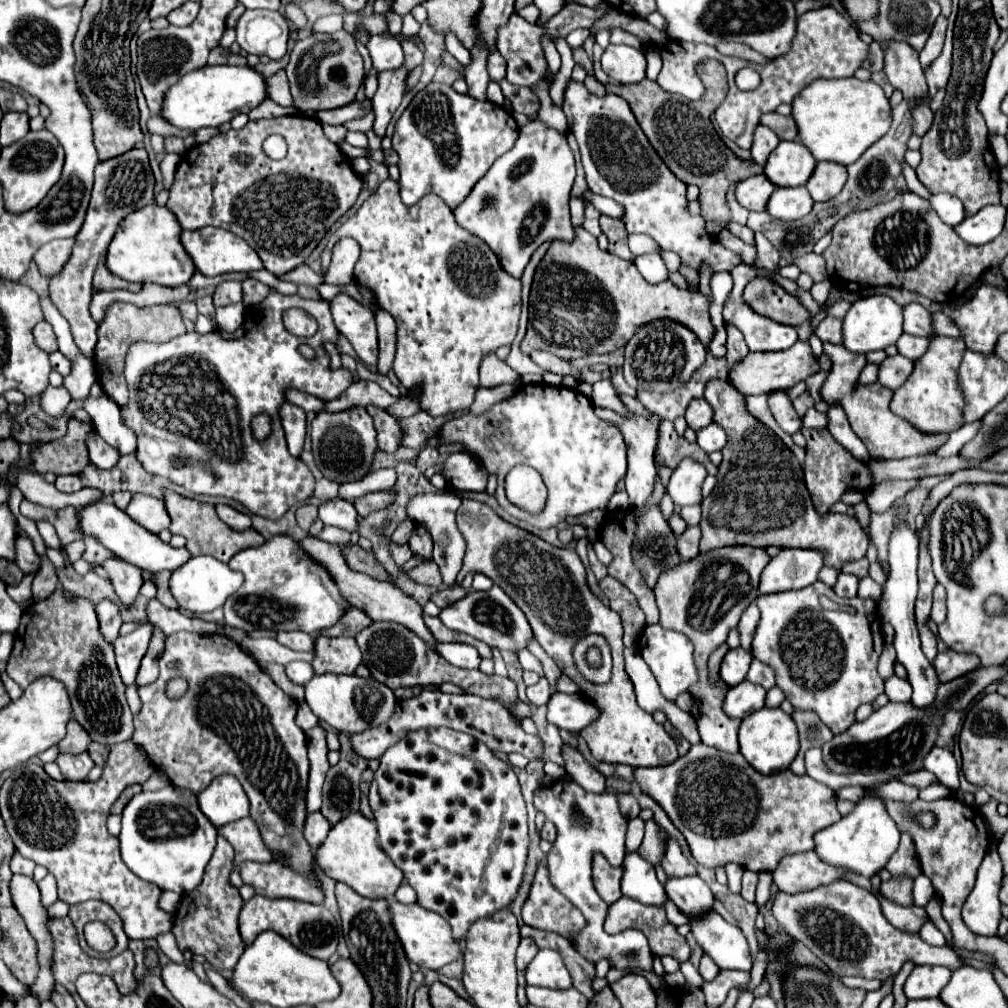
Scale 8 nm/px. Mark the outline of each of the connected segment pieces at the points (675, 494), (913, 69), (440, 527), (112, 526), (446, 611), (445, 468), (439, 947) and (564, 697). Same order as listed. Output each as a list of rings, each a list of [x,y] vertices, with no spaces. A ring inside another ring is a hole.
[[[683,458],[673,470],[669,480],[669,496],[677,506],[691,506],[701,502],[701,484],[707,470],[701,462],[693,458]]]
[[[889,40],[885,50],[885,74],[889,82],[903,92],[905,100],[915,102],[927,92],[925,74],[919,64],[919,54],[901,40]]]
[[[451,490],[417,494],[405,506],[407,516],[415,524],[423,524],[425,530],[429,532],[429,536],[433,540],[433,560],[437,562],[437,566],[441,570],[443,584],[447,584],[447,586],[455,584],[455,578],[457,578],[457,572],[461,570],[461,562],[463,562],[463,554],[465,554],[465,540],[455,524],[455,514],[457,514],[459,506],[461,506],[461,498]]]
[[[97,500],[93,504],[87,504],[85,508],[79,508],[77,514],[79,514],[79,530],[85,536],[93,536],[107,550],[121,556],[129,564],[135,564],[141,570],[147,570],[147,572],[171,570],[173,572],[191,558],[187,548],[171,548],[167,542],[161,542],[155,534],[151,534],[143,526],[135,524],[123,510],[119,510],[109,500]]]
[[[493,586],[487,592],[467,594],[463,600],[443,608],[439,618],[447,628],[465,632],[477,640],[483,640],[489,648],[497,648],[497,650],[519,652],[519,650],[525,650],[529,640],[533,638],[533,630],[531,630],[525,614],[499,586]]]
[[[451,454],[441,466],[431,466],[424,475],[429,480],[434,474],[441,474],[447,486],[461,492],[483,492],[487,484],[487,472],[473,456]]]
[[[397,900],[389,902],[389,912],[391,912],[393,928],[401,940],[401,946],[405,948],[405,956],[409,962],[415,962],[429,970],[439,970],[441,966],[461,958],[463,954],[461,944],[451,936],[449,924],[437,912],[425,910],[419,904],[401,904]]]
[[[553,694],[547,708],[547,722],[571,732],[579,732],[597,718],[597,708],[575,694]]]

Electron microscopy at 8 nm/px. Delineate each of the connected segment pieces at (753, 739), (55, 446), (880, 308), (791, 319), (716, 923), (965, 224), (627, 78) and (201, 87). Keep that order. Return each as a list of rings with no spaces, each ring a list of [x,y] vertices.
[[[765,706],[741,722],[739,746],[741,746],[741,754],[745,756],[745,760],[749,760],[749,764],[753,764],[753,768],[757,768],[757,772],[771,774],[777,770],[785,770],[785,768],[789,768],[789,764],[793,762],[793,758],[799,752],[797,726],[795,726],[793,718],[789,714],[785,714],[781,708]]]
[[[75,418],[69,420],[67,436],[47,442],[33,452],[35,470],[39,474],[53,472],[53,474],[79,474],[85,464],[89,464],[87,452],[87,438],[91,434],[89,422],[79,422]]]
[[[865,296],[853,302],[843,320],[843,344],[851,352],[867,354],[871,350],[883,350],[903,334],[903,308],[889,296]]]
[[[759,276],[745,286],[743,298],[753,310],[757,310],[757,314],[793,328],[801,326],[811,318],[811,312],[801,306],[795,296],[791,296],[779,284],[763,280]]]
[[[711,910],[701,920],[693,922],[691,932],[721,970],[751,970],[751,952],[743,932],[725,922],[717,912]]]
[[[985,206],[975,216],[965,218],[959,226],[955,226],[955,230],[967,244],[987,244],[1001,234],[1005,212],[1007,210],[1003,206]]]
[[[609,44],[601,56],[603,70],[619,84],[637,84],[645,78],[645,56],[625,44]]]
[[[205,66],[185,74],[165,94],[163,118],[173,126],[185,130],[199,130],[205,126],[221,126],[231,122],[237,114],[249,114],[255,106],[267,100],[267,78],[251,66]]]

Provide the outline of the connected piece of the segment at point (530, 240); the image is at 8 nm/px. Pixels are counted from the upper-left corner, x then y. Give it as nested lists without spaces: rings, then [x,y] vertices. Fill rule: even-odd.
[[[533,118],[519,130],[515,146],[505,152],[475,184],[453,214],[457,224],[485,240],[499,256],[501,266],[521,278],[531,254],[543,242],[573,242],[575,228],[569,214],[569,196],[575,180],[573,152],[561,132]]]

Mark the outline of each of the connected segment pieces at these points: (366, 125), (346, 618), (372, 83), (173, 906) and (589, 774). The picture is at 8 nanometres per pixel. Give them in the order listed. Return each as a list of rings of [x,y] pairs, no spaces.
[[[371,107],[370,113],[367,116],[365,116],[363,119],[350,120],[349,122],[343,124],[343,126],[348,130],[362,131],[366,133],[372,128],[373,122],[374,122],[374,113]]]
[[[351,608],[349,612],[345,612],[337,624],[337,632],[339,634],[347,634],[347,636],[357,636],[357,632],[361,632],[363,628],[367,628],[373,620],[359,608]]]
[[[372,67],[369,76],[365,82],[365,95],[370,100],[370,102],[372,102],[374,93],[376,92],[378,87],[377,78],[378,78],[378,72],[374,67]]]
[[[163,892],[161,898],[159,898],[159,908],[173,914],[173,912],[177,910],[179,900],[181,900],[181,896],[177,896],[177,894],[173,894],[173,892]]]
[[[563,744],[561,756],[565,760],[567,774],[571,774],[571,778],[575,782],[579,782],[585,790],[599,792],[599,794],[605,790],[605,776],[603,776],[603,772],[599,772],[593,764],[589,764],[585,760],[585,756],[577,748],[573,748],[569,744]]]

